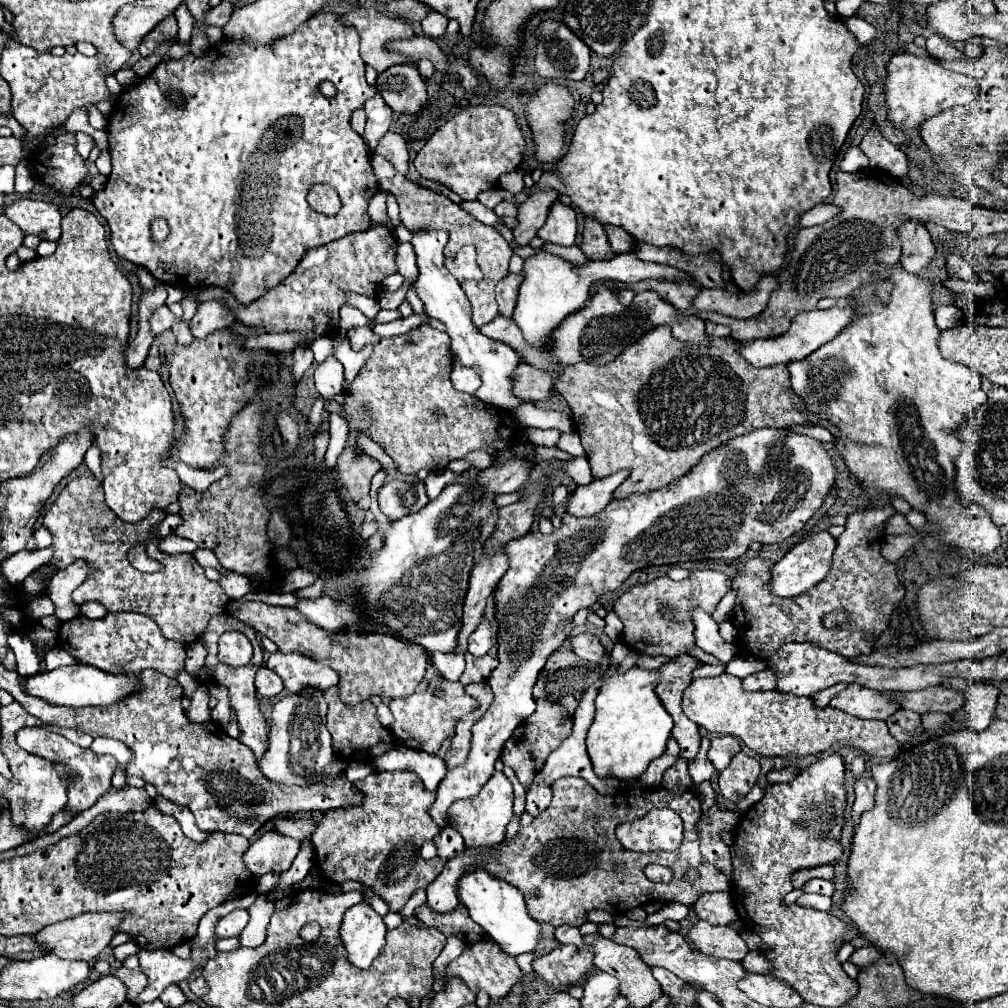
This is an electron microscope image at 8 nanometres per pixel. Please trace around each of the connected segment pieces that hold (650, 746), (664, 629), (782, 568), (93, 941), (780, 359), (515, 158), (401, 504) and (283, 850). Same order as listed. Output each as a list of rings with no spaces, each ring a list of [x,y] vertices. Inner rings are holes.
[[[616,666],[612,668],[612,676],[600,688],[596,698],[596,716],[586,736],[588,756],[598,778],[640,778],[648,764],[664,754],[672,730],[672,716],[654,694],[656,680],[656,670],[640,670],[634,666],[628,672],[618,674]]]
[[[716,570],[692,572],[682,582],[674,582],[668,576],[664,576],[646,584],[632,586],[614,602],[614,610],[624,624],[624,644],[630,646],[634,652],[648,656],[674,658],[686,654],[690,648],[694,648],[694,624],[690,608],[700,606],[704,608],[704,612],[712,614],[722,596],[730,590],[730,586],[730,578]]]
[[[828,530],[818,532],[818,534],[810,536],[808,540],[800,542],[798,546],[794,546],[780,562],[774,564],[774,568],[770,572],[770,582],[768,582],[770,592],[778,598],[794,598],[794,596],[800,596],[806,590],[810,590],[818,582],[822,582],[826,578],[826,574],[830,572],[834,548],[836,548],[836,540],[830,536]]]
[[[88,912],[88,914],[80,914],[68,920],[62,920],[60,924],[52,924],[42,928],[36,934],[36,940],[40,940],[40,946],[46,950],[46,954],[56,954],[58,958],[64,960],[96,960],[98,954],[110,944],[114,932],[114,926],[124,918],[122,912]]]
[[[852,298],[846,302],[846,306],[840,306],[840,308],[802,312],[802,314],[794,316],[792,326],[788,328],[788,332],[784,336],[752,340],[752,342],[740,342],[738,352],[746,362],[750,362],[754,366],[772,366],[772,364],[788,364],[790,360],[802,360],[810,352],[820,348],[822,344],[836,338],[854,320],[854,316],[856,316],[856,310],[854,310],[854,300]]]
[[[474,106],[436,130],[418,152],[414,166],[422,178],[444,184],[462,200],[476,200],[480,192],[498,188],[500,174],[518,168],[524,150],[524,138],[514,112],[502,106]]]
[[[386,482],[378,492],[380,510],[392,518],[398,520],[410,512],[418,512],[428,504],[424,482]]]
[[[266,832],[244,852],[244,864],[256,878],[268,872],[284,872],[290,868],[298,850],[298,840],[290,840],[278,832]]]

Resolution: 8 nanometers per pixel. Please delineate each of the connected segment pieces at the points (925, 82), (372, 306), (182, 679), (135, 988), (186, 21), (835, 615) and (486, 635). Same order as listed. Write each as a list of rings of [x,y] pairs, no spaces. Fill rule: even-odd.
[[[896,52],[890,62],[886,64],[886,78],[884,78],[884,92],[886,92],[886,108],[888,120],[898,130],[912,130],[918,128],[924,120],[954,108],[966,106],[974,100],[978,86],[976,80],[958,72],[950,72],[938,64],[932,56],[912,56],[904,52]]]
[[[348,293],[346,294],[348,303],[359,309],[370,321],[374,319],[380,310],[379,303],[375,298],[370,298],[367,296]]]
[[[185,670],[180,673],[177,680],[182,684],[182,688],[184,688],[184,696],[186,696],[186,698],[192,698],[192,692],[196,692],[196,688],[200,688],[200,682],[194,680],[194,678],[190,678]]]
[[[116,968],[114,972],[112,972],[112,976],[116,976],[118,980],[122,980],[124,982],[124,986],[128,988],[128,992],[126,992],[126,998],[128,1000],[134,1000],[144,988],[146,988],[146,976],[138,970],[138,968],[134,968],[134,970],[128,970],[128,968]]]
[[[180,4],[174,12],[176,16],[176,22],[178,22],[178,36],[176,36],[176,42],[188,42],[190,40],[190,34],[192,34],[192,28],[194,28],[194,18],[188,10],[186,4]]]
[[[834,610],[822,618],[822,624],[826,628],[836,628],[836,626],[846,624],[846,622],[848,622],[848,612],[844,612],[844,610]]]
[[[482,622],[482,624],[470,634],[468,652],[474,654],[474,656],[484,656],[484,654],[488,654],[490,646],[492,646],[492,640],[490,640],[490,626],[488,626],[488,622]]]

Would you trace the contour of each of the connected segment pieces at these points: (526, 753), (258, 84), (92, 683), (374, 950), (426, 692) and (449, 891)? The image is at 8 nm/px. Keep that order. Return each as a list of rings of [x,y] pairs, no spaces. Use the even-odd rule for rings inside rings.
[[[536,700],[536,712],[528,716],[528,720],[524,720],[524,724],[516,728],[516,732],[512,732],[508,742],[504,742],[500,760],[504,762],[504,766],[510,766],[516,772],[522,784],[528,784],[534,780],[536,772],[542,768],[548,754],[554,752],[562,744],[562,740],[568,738],[570,734],[572,734],[572,716],[568,714],[568,710],[548,700]]]
[[[316,14],[310,20],[306,20],[300,28],[296,28],[294,34],[274,40],[272,44],[266,44],[266,46],[250,46],[250,44],[242,44],[242,42],[238,42],[238,44],[222,42],[218,46],[220,46],[218,50],[224,54],[220,54],[214,60],[212,60],[212,54],[206,54],[202,58],[194,58],[192,54],[188,54],[180,60],[160,62],[152,74],[148,74],[146,78],[142,78],[138,84],[130,86],[116,98],[110,118],[108,118],[112,174],[108,176],[104,190],[96,192],[92,202],[110,226],[110,232],[112,232],[110,242],[112,242],[116,254],[134,262],[136,266],[146,268],[158,282],[174,284],[176,288],[220,286],[220,288],[230,290],[230,294],[234,294],[234,298],[240,304],[250,304],[252,300],[258,300],[260,296],[264,296],[264,292],[268,292],[270,288],[280,284],[288,274],[292,274],[292,270],[296,268],[296,264],[300,262],[300,258],[304,256],[306,250],[324,246],[328,242],[340,240],[342,236],[346,236],[350,232],[368,230],[372,226],[372,220],[370,220],[366,208],[368,208],[370,198],[378,190],[378,182],[376,182],[376,176],[374,176],[372,164],[370,164],[372,152],[364,144],[364,138],[352,130],[350,116],[358,106],[362,106],[368,98],[372,98],[376,94],[376,90],[372,86],[368,86],[368,82],[364,78],[366,64],[358,54],[360,36],[356,34],[354,28],[342,26],[336,14]],[[322,80],[330,80],[336,86],[336,96],[326,98],[320,92],[318,86]],[[314,184],[330,184],[332,188],[336,188],[336,192],[340,194],[340,200],[342,200],[342,210],[338,212],[338,216],[324,216],[324,214],[314,212],[308,206],[306,194]],[[154,218],[164,218],[170,226],[170,236],[160,244],[154,242],[150,236],[150,222]]]
[[[74,664],[74,666],[64,666],[64,668],[50,670],[50,672],[40,672],[40,674],[28,676],[24,680],[24,692],[28,692],[30,696],[36,696],[36,698],[42,698],[48,704],[68,706],[68,708],[82,708],[82,706],[108,706],[108,704],[114,704],[116,700],[122,700],[126,694],[134,692],[134,684],[136,684],[136,674],[114,676],[114,674],[102,672],[94,666]]]
[[[360,902],[346,910],[340,926],[340,940],[350,964],[362,970],[370,968],[372,960],[384,948],[384,936],[386,926],[382,916],[378,916],[372,906]]]
[[[430,664],[426,670],[426,676],[422,684],[416,688],[416,692],[408,698],[394,698],[390,702],[390,710],[396,718],[392,730],[394,734],[408,746],[416,750],[424,750],[428,754],[436,754],[442,746],[442,742],[454,734],[454,728],[462,716],[468,712],[474,712],[478,708],[478,702],[464,692],[464,686],[460,682],[448,682],[440,676],[440,672]],[[434,688],[442,688],[444,696],[434,696]]]
[[[456,856],[446,862],[440,876],[426,888],[426,904],[438,913],[454,910],[459,904],[457,889],[458,878],[464,874],[464,864],[470,864],[468,856]]]

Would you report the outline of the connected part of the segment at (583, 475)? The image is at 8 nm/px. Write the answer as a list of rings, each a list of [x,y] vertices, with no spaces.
[[[574,458],[572,462],[558,462],[562,470],[566,470],[566,474],[578,484],[578,486],[586,486],[592,482],[592,474],[590,474],[590,464],[586,462],[586,458]]]

